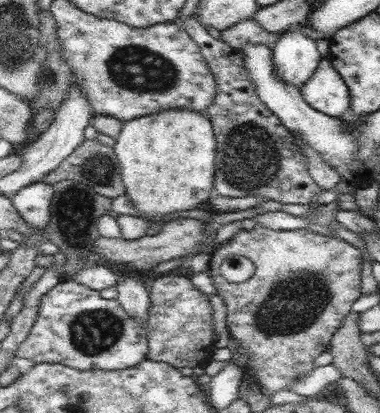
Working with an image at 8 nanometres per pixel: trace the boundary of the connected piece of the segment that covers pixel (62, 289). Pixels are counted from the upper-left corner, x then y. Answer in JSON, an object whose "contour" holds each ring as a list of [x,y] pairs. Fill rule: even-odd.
{"contour":[[[71,278],[61,280],[41,297],[41,303],[37,309],[37,319],[31,327],[31,332],[16,350],[17,358],[29,360],[31,366],[49,362],[49,364],[69,365],[79,371],[89,371],[93,368],[103,371],[131,368],[147,359],[148,352],[146,322],[133,320],[117,299],[103,298],[100,291],[77,284]]]}

